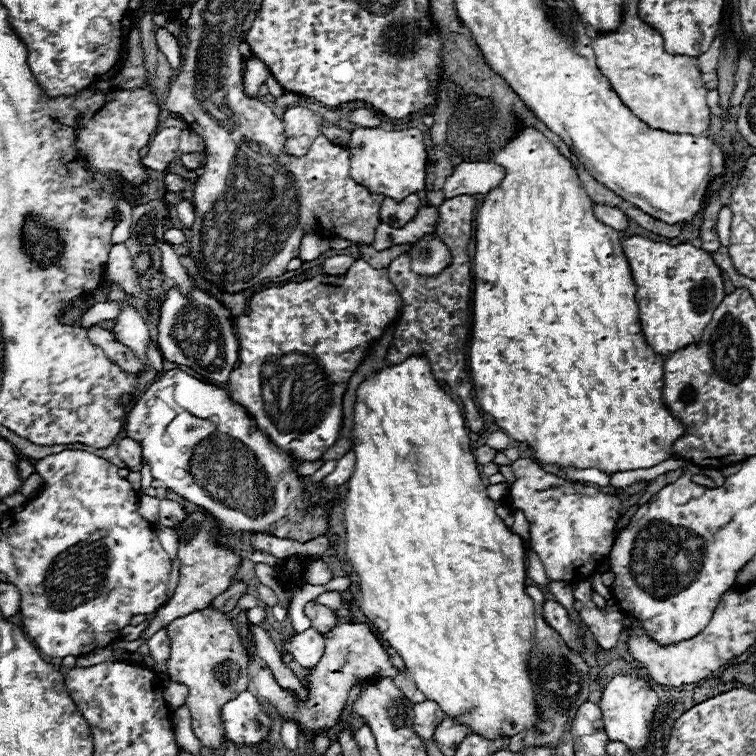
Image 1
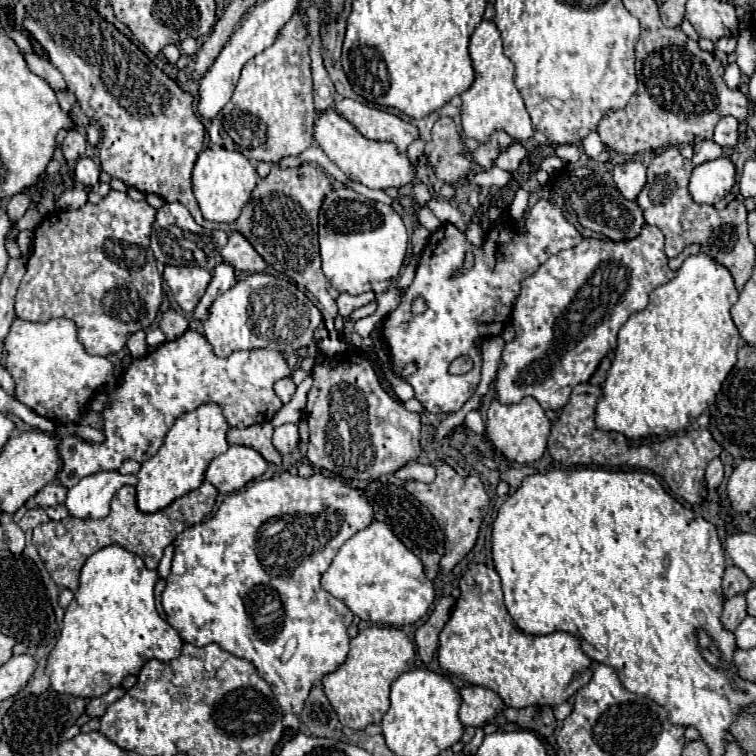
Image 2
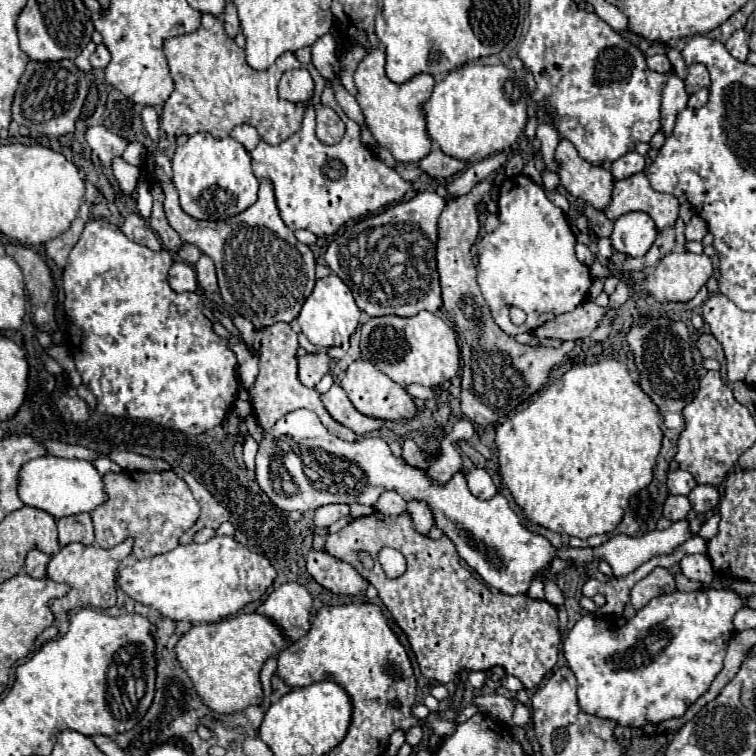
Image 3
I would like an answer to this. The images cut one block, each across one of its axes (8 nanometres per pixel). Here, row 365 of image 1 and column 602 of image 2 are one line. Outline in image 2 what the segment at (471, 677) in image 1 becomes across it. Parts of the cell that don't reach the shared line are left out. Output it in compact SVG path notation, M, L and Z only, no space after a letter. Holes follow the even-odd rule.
M698 252L698 254L692 254L688 256L680 270L676 272L676 276L654 288L650 292L650 300L648 300L648 306L642 310L642 312L636 312L618 332L618 348L616 348L616 356L614 356L614 362L608 370L608 376L606 376L606 382L602 386L602 398L598 402L598 408L596 408L596 426L600 430L614 430L614 432L622 432L626 438L630 440L636 440L636 438L646 438L648 436L668 436L670 432L678 432L678 430L684 430L692 420L696 420L714 400L716 400L716 394L720 392L720 386L722 382L726 380L728 372L732 370L732 366L736 364L736 350L740 346L740 334L730 318L730 308L736 304L738 300L738 290L734 286L734 280L732 280L732 274L726 270L726 266L722 266L720 262L716 262L710 254L706 252Z

